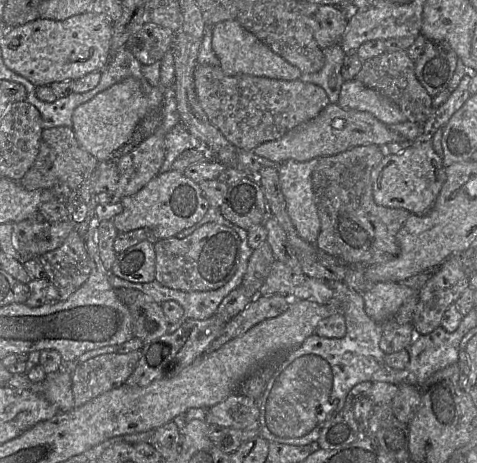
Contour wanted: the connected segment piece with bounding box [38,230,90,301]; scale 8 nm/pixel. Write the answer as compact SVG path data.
M75 230L68 235L59 248L39 256L38 260L46 272L46 279L53 286L56 301L67 300L87 281L90 274L84 241Z

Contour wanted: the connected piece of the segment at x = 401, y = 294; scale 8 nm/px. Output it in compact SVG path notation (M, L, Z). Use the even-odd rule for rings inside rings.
M379 282L363 292L366 314L377 323L384 323L398 312L402 304L418 291L398 282Z

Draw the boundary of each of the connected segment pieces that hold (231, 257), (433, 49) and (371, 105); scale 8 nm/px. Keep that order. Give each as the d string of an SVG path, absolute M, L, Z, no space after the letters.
M209 222L184 239L160 239L154 243L155 280L182 291L210 291L224 286L235 274L240 259L240 238L231 228Z
M426 41L423 53L415 62L415 75L431 97L448 89L457 59L457 54L447 43Z
M355 79L344 81L337 105L343 109L368 112L386 125L407 121L395 104Z

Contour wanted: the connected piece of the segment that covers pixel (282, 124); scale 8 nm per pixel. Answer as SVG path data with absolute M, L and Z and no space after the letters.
M197 64L194 70L194 85L198 101L210 123L215 126L237 149L245 152L258 145L284 136L294 127L315 118L328 104L326 92L315 84L300 80L278 80L248 75L228 76L220 66Z

